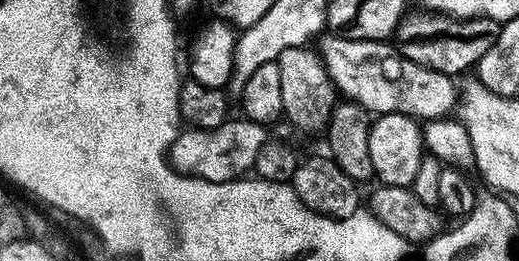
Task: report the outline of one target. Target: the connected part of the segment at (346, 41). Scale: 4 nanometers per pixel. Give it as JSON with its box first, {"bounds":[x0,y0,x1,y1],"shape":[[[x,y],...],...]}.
{"bounds":[319,36,459,120],"shape":[[[340,36],[328,37],[320,39],[319,53],[329,79],[346,99],[357,102],[370,115],[406,114],[418,120],[444,119],[450,113],[448,110],[458,105],[459,94],[457,98],[454,79],[450,75],[435,72],[423,64],[415,64],[403,57],[396,45],[385,40],[370,42]]]}

